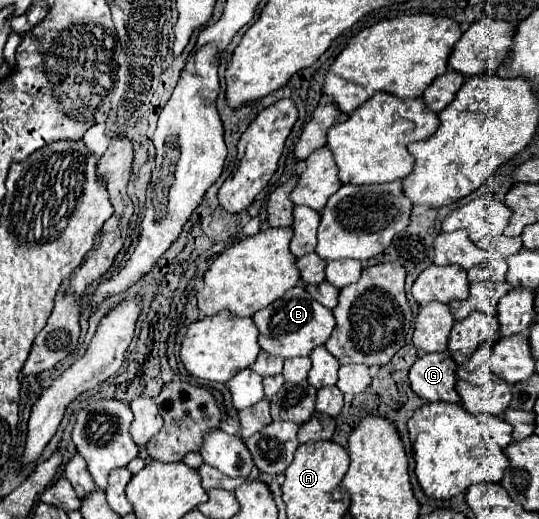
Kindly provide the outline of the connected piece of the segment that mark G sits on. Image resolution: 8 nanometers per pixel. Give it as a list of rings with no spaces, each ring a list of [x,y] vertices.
[[[449,351],[425,353],[413,363],[409,371],[409,385],[427,401],[461,403],[461,395],[457,395],[455,389],[457,369],[459,365],[453,361]]]

